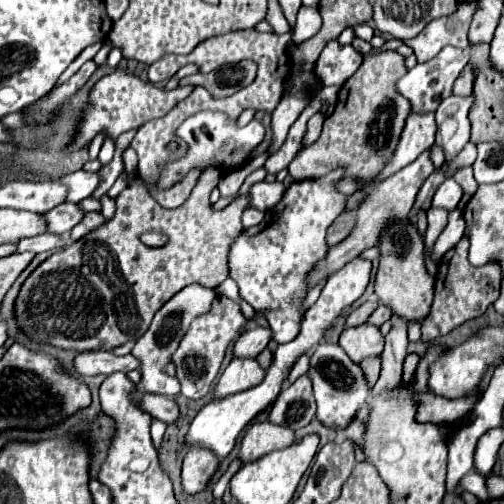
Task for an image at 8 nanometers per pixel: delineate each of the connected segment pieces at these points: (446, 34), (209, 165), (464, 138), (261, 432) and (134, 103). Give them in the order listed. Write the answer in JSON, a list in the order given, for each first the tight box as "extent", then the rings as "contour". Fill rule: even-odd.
[{"extent":[404,1,478,63],"contour":[[[462,1],[458,5],[456,13],[452,13],[448,17],[440,17],[438,21],[432,21],[420,35],[404,41],[408,47],[412,47],[418,63],[430,61],[446,45],[466,49],[470,45],[468,27],[470,27],[476,7],[478,7],[478,1],[474,1],[470,5],[466,1]]]},{"extent":[156,111,264,189],"contour":[[[200,111],[200,113],[192,115],[192,117],[188,117],[176,129],[176,137],[188,145],[188,151],[186,151],[186,155],[182,159],[162,167],[160,177],[156,181],[158,189],[168,189],[168,187],[180,183],[184,179],[184,175],[190,173],[192,169],[200,169],[200,171],[218,169],[224,175],[236,171],[236,169],[242,169],[250,161],[252,151],[264,141],[264,125],[260,121],[256,121],[256,119],[252,119],[246,127],[238,127],[238,121],[228,119],[226,113]],[[214,155],[218,155],[218,157],[214,157]]]},{"extent":[436,97,474,159],"contour":[[[448,97],[436,109],[436,145],[440,145],[446,153],[446,159],[452,159],[460,149],[470,141],[470,107],[474,97]]]},{"extent":[238,421,294,463],"contour":[[[270,421],[254,423],[254,425],[248,427],[246,435],[242,437],[238,457],[244,463],[250,463],[252,459],[258,459],[258,457],[272,453],[276,449],[284,449],[292,443],[294,443],[294,431],[292,429],[272,425]]]},{"extent":[68,61,194,151],"contour":[[[126,61],[120,63],[118,71],[102,77],[92,87],[92,91],[90,91],[90,105],[86,107],[84,121],[80,125],[80,133],[78,133],[76,141],[74,141],[74,145],[68,147],[68,151],[76,151],[76,149],[88,145],[96,137],[98,131],[108,131],[108,137],[116,139],[120,133],[124,133],[128,129],[138,129],[144,123],[166,115],[180,99],[186,99],[194,91],[194,85],[176,87],[172,91],[160,89],[160,87],[156,87],[152,83],[144,83],[142,79],[138,79],[134,75],[128,75],[124,71],[124,67],[126,67]]]}]

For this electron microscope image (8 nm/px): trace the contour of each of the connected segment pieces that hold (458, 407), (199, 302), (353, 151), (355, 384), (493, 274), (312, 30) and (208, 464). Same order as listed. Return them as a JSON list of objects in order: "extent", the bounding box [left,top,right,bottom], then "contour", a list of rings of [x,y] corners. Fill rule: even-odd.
[{"extent":[416,393,478,423],"contour":[[[430,393],[418,395],[416,397],[416,421],[420,423],[458,423],[462,419],[466,419],[470,415],[470,411],[474,409],[478,397],[470,395],[464,399],[444,399],[444,397],[436,397]]]},{"extent":[132,285,216,397],"contour":[[[188,285],[180,293],[176,293],[156,315],[150,325],[150,329],[136,341],[132,355],[142,361],[142,383],[140,389],[144,393],[156,393],[166,397],[176,397],[180,393],[180,383],[176,377],[168,377],[164,373],[166,363],[170,363],[170,355],[178,349],[180,339],[184,337],[186,329],[190,327],[192,319],[200,317],[200,313],[206,313],[210,309],[210,303],[216,297],[216,289],[206,289],[202,285]]]},{"extent":[300,51,410,181],"contour":[[[386,51],[378,55],[366,55],[360,69],[342,85],[334,113],[324,121],[322,135],[316,143],[300,151],[300,169],[312,169],[310,175],[322,177],[336,167],[346,167],[346,175],[358,175],[360,181],[370,181],[388,163],[394,153],[410,103],[396,91],[396,81],[406,73],[404,57]],[[328,147],[336,147],[338,153],[328,153]]]},{"extent":[308,343,370,429],"contour":[[[320,343],[314,349],[314,353],[310,355],[308,377],[312,379],[314,397],[318,401],[316,417],[326,427],[346,429],[370,395],[370,389],[368,389],[368,383],[366,383],[366,377],[364,377],[360,365],[352,363],[350,357],[344,353],[344,349],[340,349],[340,345]]]},{"extent":[422,237,502,343],"contour":[[[462,237],[462,241],[456,247],[452,247],[438,263],[432,313],[422,321],[422,341],[432,343],[436,337],[450,333],[454,327],[462,325],[464,321],[482,315],[488,309],[488,305],[496,301],[500,293],[500,279],[502,279],[500,267],[494,263],[488,263],[484,267],[470,265],[468,241]]]},{"extent":[292,5,322,45],"contour":[[[302,5],[298,11],[298,19],[294,25],[294,33],[292,33],[292,43],[300,45],[304,41],[308,41],[310,37],[314,37],[320,31],[322,19],[318,13],[318,7],[306,7]]]},{"extent":[182,447,220,493],"contour":[[[192,447],[188,455],[184,457],[182,465],[182,487],[186,493],[198,493],[202,491],[212,473],[216,473],[216,465],[220,465],[220,459],[210,449]]]}]

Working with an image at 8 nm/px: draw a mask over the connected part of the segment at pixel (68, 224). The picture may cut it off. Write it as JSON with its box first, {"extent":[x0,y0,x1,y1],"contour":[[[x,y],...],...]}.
{"extent":[44,203,86,233],"contour":[[[64,203],[64,205],[58,205],[56,209],[44,213],[48,231],[52,231],[52,233],[68,233],[74,225],[78,225],[82,221],[84,215],[86,213],[80,209],[78,203]]]}

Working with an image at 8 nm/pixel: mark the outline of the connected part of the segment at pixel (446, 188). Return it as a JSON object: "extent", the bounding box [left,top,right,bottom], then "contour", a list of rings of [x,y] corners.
{"extent":[432,177,462,209],"contour":[[[448,177],[436,191],[434,195],[434,201],[432,201],[432,207],[444,207],[444,209],[456,209],[456,205],[460,203],[460,197],[462,197],[462,187],[452,179]]]}

